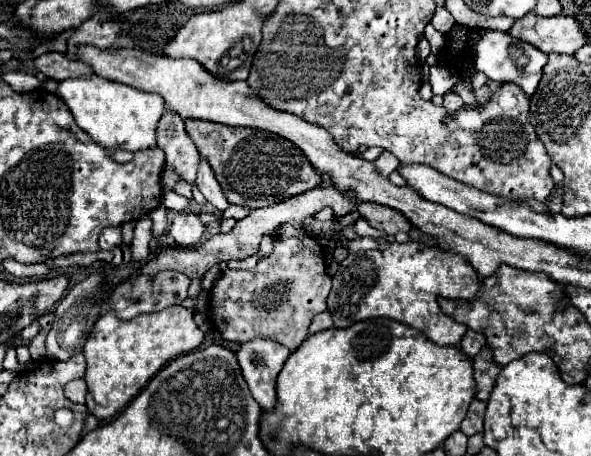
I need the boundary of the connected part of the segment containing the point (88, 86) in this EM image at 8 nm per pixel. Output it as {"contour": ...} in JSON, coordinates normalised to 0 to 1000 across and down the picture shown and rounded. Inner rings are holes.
{"contour":[[[166,164],[108,173],[98,186],[98,213],[108,217],[118,248],[125,252],[129,274],[156,300],[156,309],[176,327],[213,327],[237,331],[267,322],[264,314],[264,279],[277,248],[277,217],[261,204],[244,204],[223,195],[217,186],[179,178]]]}

